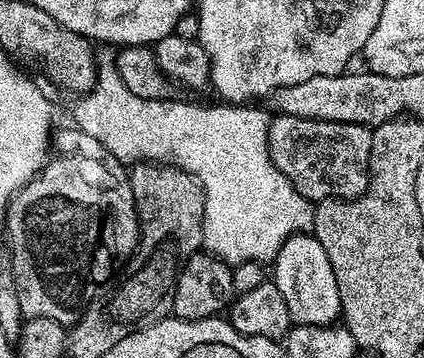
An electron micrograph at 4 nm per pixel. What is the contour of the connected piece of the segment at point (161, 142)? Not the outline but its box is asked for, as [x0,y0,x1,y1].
[73,54,314,265]

